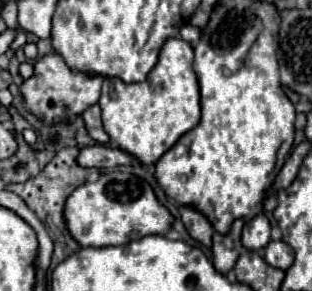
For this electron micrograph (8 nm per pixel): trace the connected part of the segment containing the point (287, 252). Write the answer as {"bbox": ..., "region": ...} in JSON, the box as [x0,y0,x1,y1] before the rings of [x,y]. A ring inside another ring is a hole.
{"bbox":[265,241,295,271],"region":[[[269,241],[267,249],[265,249],[265,261],[283,271],[287,271],[291,267],[293,257],[295,257],[295,253],[285,241]]]}

